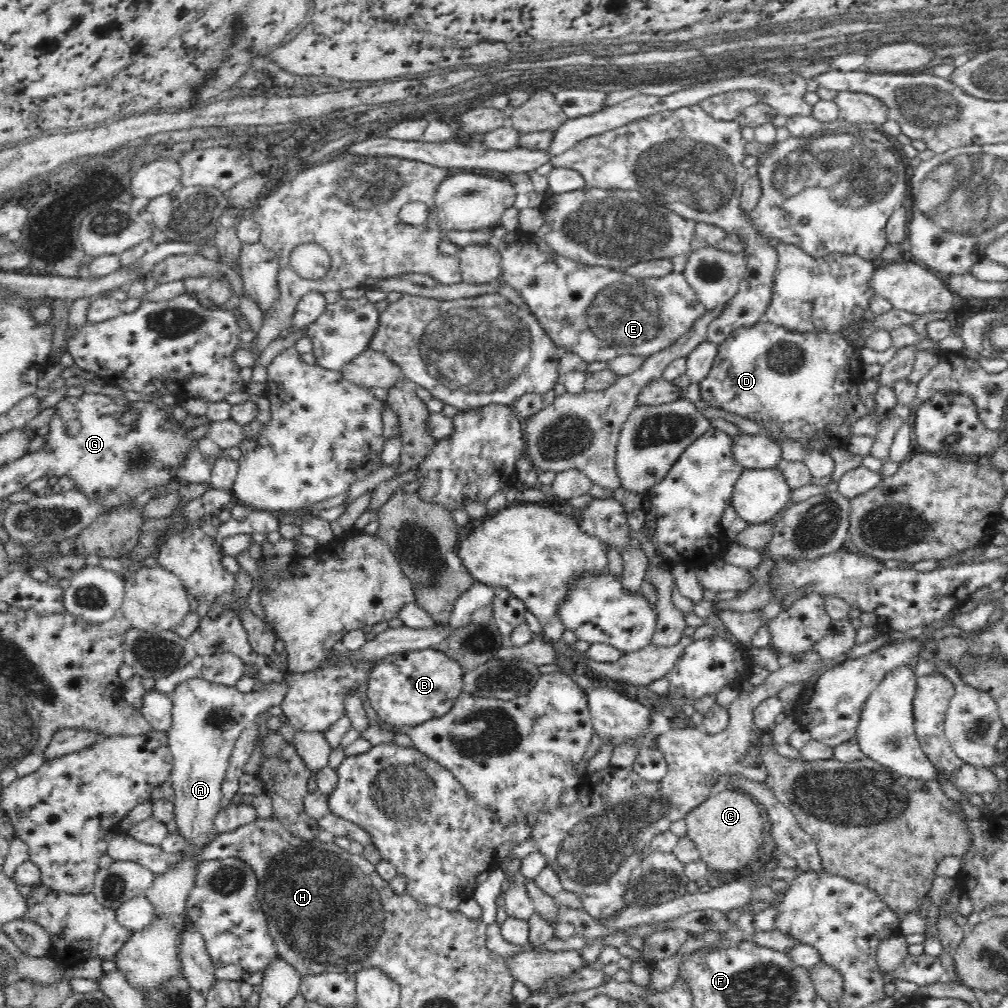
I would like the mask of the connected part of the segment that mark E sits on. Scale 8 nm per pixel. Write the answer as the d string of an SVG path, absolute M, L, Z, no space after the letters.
M514 230L514 232L508 232L502 240L495 241L495 245L499 248L499 254L502 256L501 266L503 274L500 277L500 281L506 285L510 285L516 289L516 292L520 295L520 298L528 305L530 312L538 321L538 325L542 327L546 334L555 342L555 344L568 352L574 352L578 354L584 362L598 362L598 360L610 361L618 356L624 354L631 354L632 356L643 356L644 358L650 355L656 354L666 347L673 345L678 338L683 334L687 334L690 327L694 325L694 322L698 318L702 317L702 314L706 314L706 308L700 303L696 292L691 288L691 285L686 281L685 275L680 272L672 272L666 277L662 278L650 278L642 280L635 278L623 272L617 272L614 269L602 268L602 266L588 266L582 265L580 262L575 262L566 256L557 254L545 241L535 236L535 233L528 233L520 230Z

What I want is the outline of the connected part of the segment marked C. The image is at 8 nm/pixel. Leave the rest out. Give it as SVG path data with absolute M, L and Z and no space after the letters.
M726 789L715 791L702 805L686 814L687 837L696 843L701 860L720 873L734 872L755 858L764 842L764 820L752 796Z

